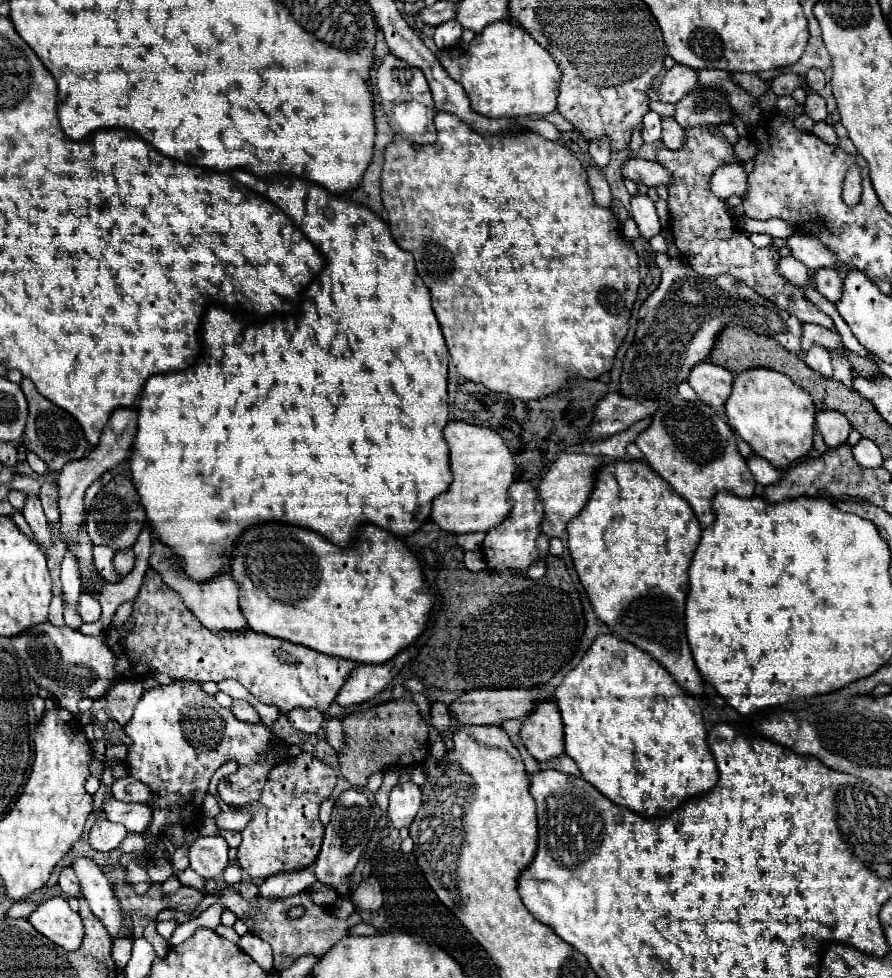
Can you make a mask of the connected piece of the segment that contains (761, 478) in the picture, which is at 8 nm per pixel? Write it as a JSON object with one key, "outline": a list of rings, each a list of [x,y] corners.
{"outline":[[[757,455],[747,459],[747,465],[749,465],[753,477],[757,479],[757,483],[761,483],[761,485],[773,485],[779,479],[783,479],[785,473],[789,471],[789,469],[777,469],[771,463],[767,463],[763,457],[757,457]]]}

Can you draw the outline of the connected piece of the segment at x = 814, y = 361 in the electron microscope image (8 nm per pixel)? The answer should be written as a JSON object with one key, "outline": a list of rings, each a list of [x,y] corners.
{"outline":[[[815,345],[815,347],[811,347],[811,351],[807,351],[805,353],[805,363],[813,369],[813,371],[817,371],[819,375],[823,375],[823,377],[829,377],[831,375],[831,357],[829,357],[829,353],[827,353],[827,349],[825,347],[819,347],[819,345]]]}

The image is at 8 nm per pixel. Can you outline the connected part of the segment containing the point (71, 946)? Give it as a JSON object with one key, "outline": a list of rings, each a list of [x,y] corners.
{"outline":[[[65,897],[45,899],[29,915],[29,923],[65,951],[75,951],[83,941],[83,921]]]}

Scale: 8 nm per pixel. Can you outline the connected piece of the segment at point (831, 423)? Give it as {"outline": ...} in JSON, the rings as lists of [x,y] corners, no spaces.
{"outline":[[[819,411],[815,419],[817,419],[817,429],[823,435],[823,441],[827,447],[839,447],[847,441],[851,425],[843,413]]]}

